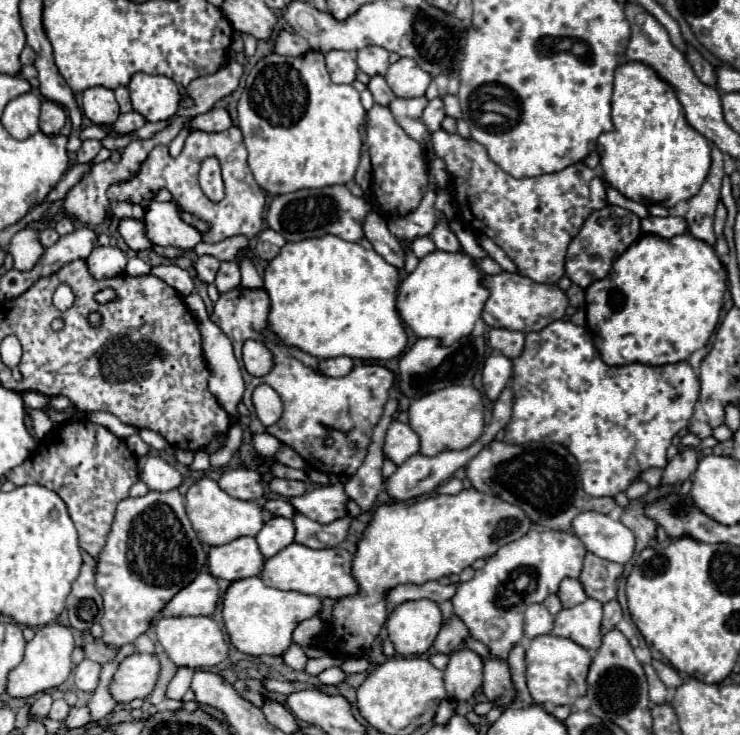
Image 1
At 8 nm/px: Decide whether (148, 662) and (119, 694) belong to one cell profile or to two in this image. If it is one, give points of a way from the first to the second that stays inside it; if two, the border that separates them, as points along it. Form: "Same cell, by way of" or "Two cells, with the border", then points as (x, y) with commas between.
Same cell, by way of (135, 675)

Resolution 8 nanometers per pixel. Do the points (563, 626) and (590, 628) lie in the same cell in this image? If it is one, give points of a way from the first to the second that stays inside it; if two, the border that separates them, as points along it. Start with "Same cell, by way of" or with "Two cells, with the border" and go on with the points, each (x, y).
Same cell, by way of (577, 623)

